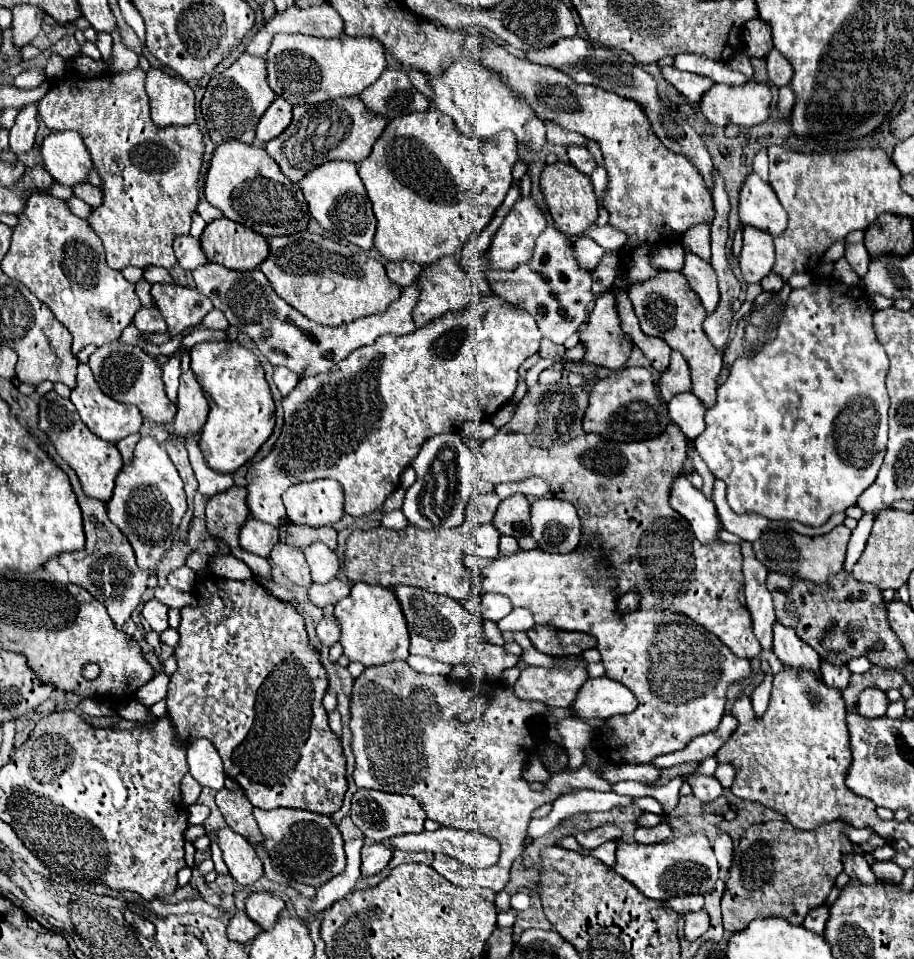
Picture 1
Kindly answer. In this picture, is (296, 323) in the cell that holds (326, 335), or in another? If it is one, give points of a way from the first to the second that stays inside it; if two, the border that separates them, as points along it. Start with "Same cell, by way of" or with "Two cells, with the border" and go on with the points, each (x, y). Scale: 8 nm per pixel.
Same cell, by way of (312, 325)

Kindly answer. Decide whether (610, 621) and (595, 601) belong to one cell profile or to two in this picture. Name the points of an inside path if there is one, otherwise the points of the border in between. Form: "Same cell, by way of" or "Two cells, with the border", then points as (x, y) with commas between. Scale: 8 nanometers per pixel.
Same cell, by way of (603, 613)

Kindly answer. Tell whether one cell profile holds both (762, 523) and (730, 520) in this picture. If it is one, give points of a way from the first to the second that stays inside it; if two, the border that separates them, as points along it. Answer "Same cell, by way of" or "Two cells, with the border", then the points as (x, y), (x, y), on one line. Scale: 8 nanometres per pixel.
Same cell, by way of (746, 523)

